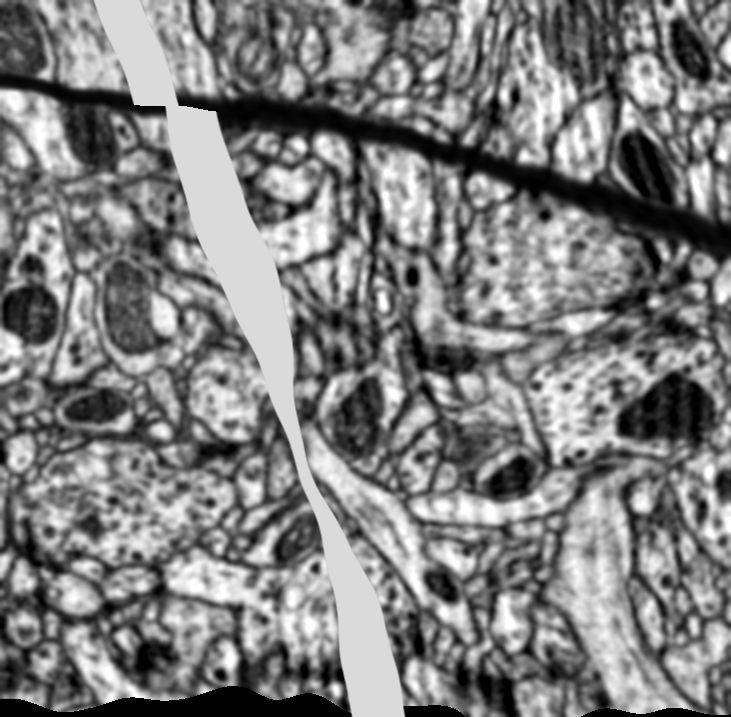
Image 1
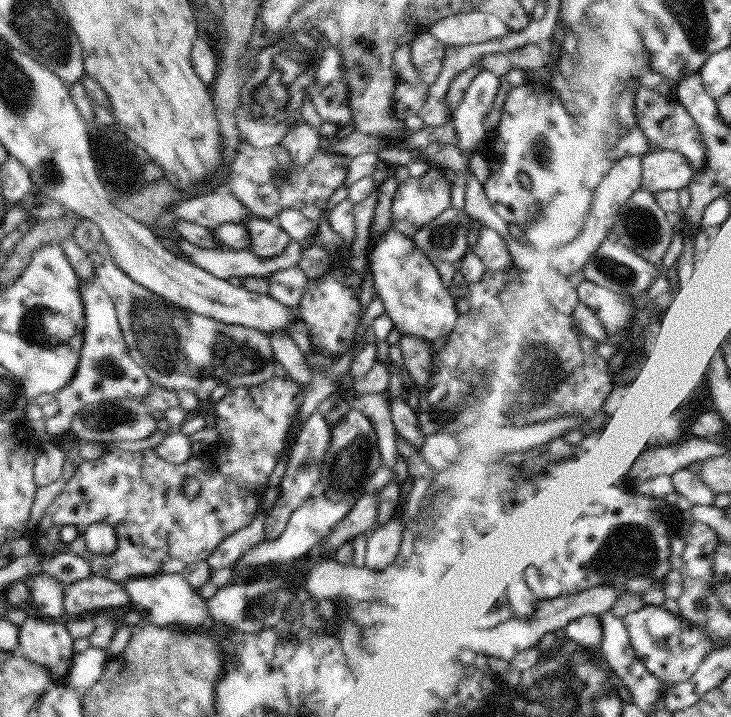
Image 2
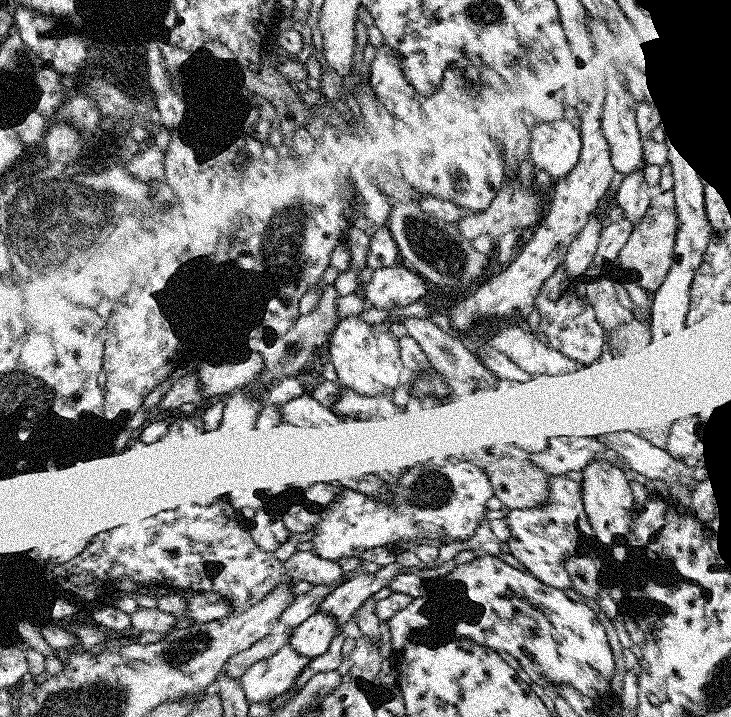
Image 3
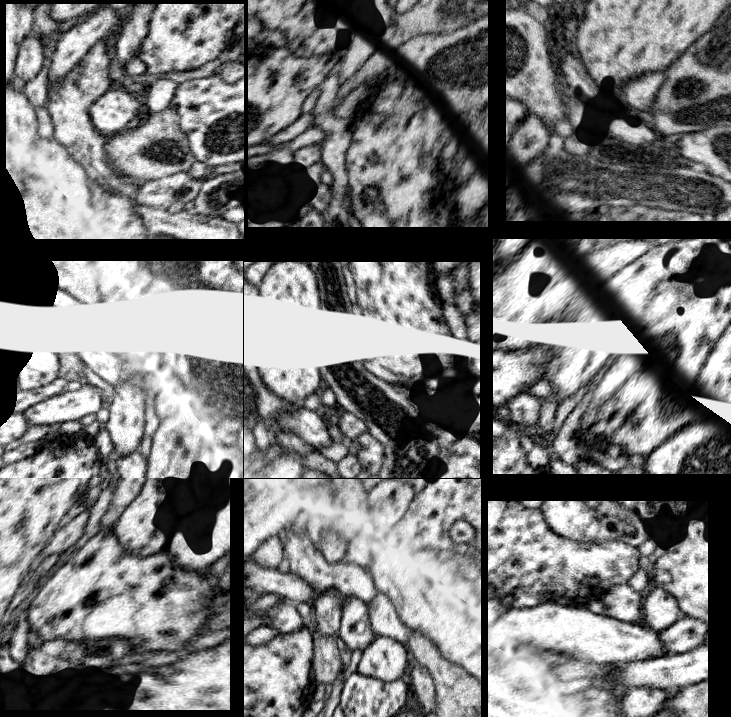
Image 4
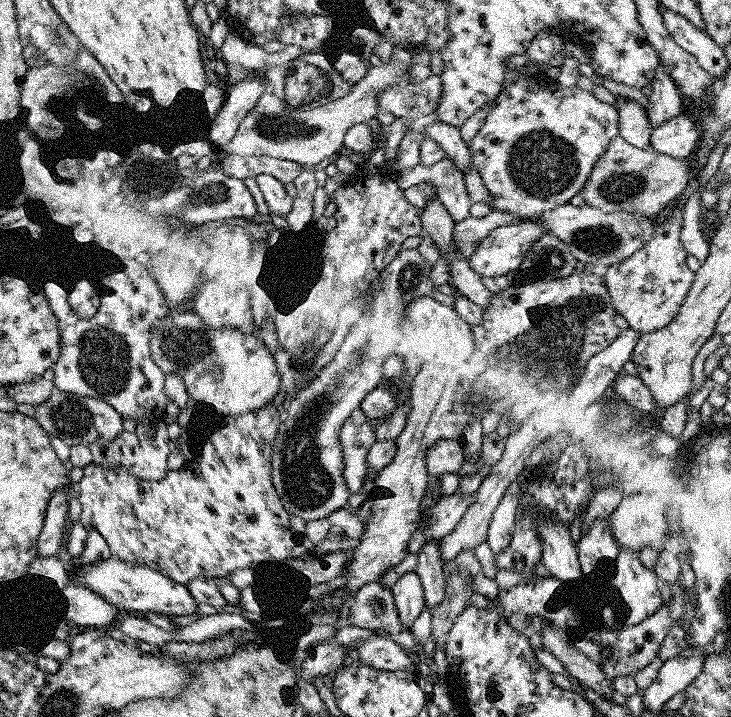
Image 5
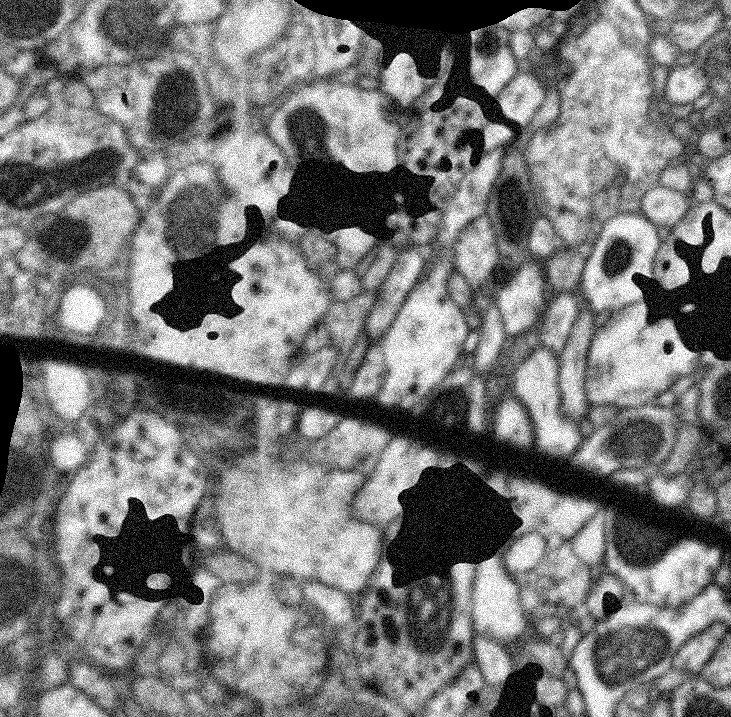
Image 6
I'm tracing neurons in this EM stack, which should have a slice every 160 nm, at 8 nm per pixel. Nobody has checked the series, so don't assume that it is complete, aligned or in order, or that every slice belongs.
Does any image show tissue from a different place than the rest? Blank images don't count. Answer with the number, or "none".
6

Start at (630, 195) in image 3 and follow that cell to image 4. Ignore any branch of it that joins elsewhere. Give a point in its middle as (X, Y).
(21, 118)

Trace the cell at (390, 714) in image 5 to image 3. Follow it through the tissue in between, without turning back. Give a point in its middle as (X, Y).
(318, 688)

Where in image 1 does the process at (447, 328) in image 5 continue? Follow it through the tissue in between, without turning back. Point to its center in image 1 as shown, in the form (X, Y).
(401, 174)

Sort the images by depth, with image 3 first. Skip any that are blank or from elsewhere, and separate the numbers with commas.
3, 4, 5, 2, 1

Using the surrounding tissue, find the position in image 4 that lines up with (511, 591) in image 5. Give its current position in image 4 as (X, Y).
(256, 611)

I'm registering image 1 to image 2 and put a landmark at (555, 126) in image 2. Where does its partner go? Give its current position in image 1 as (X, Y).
(541, 67)

